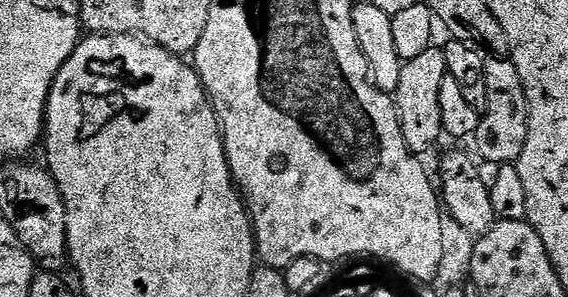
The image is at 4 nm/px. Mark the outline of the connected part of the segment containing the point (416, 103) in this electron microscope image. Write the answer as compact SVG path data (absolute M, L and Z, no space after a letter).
M431 45L421 56L413 56L413 60L404 62L401 72L401 84L397 84L394 92L395 108L399 112L401 136L405 136L405 144L416 156L434 144L438 138L444 137L443 121L441 120L441 80L447 78L447 65L442 49Z

